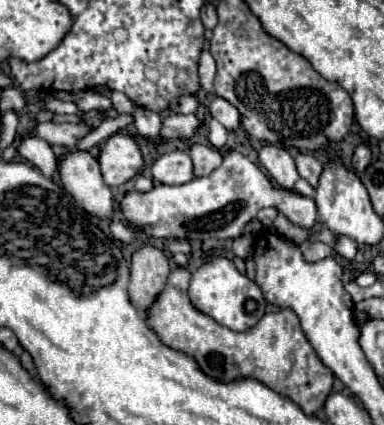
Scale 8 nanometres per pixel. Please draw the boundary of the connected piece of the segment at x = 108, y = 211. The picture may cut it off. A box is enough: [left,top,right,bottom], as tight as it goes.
[58,151,112,219]

